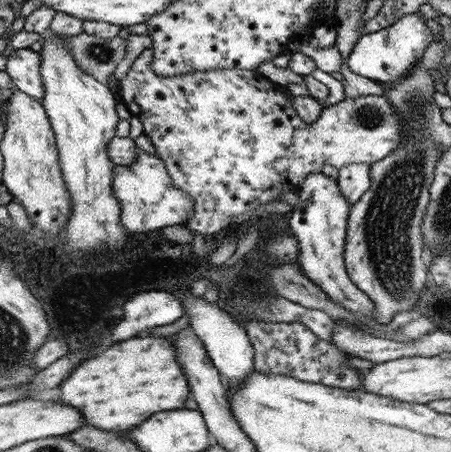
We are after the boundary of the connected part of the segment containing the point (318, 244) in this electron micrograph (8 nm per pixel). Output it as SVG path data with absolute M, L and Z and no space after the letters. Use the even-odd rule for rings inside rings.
M321 172L309 173L303 177L295 193L299 201L291 210L287 224L299 244L295 257L301 273L335 304L373 319L373 302L347 279L343 267L346 219L351 205L341 197L337 181Z

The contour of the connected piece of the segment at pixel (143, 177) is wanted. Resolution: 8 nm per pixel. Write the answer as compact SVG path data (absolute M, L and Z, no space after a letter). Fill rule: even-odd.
M135 146L137 158L131 166L113 166L111 191L120 205L120 224L126 232L145 233L174 225L184 226L193 213L193 199L173 185L165 171L163 161L157 156L149 156Z

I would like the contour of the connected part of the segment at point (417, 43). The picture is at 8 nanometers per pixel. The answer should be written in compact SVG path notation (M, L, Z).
M418 13L405 14L392 25L377 32L363 34L355 41L349 55L350 71L379 84L403 80L409 74L409 70L421 60L431 38L431 32L423 17Z

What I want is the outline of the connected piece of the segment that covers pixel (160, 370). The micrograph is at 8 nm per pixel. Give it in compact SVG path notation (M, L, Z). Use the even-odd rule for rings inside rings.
M148 335L145 338L133 336L124 342L113 343L105 352L88 356L59 384L59 402L81 410L85 424L105 431L127 431L141 424L155 412L183 409L190 396L187 379L177 363L176 350L170 336Z

